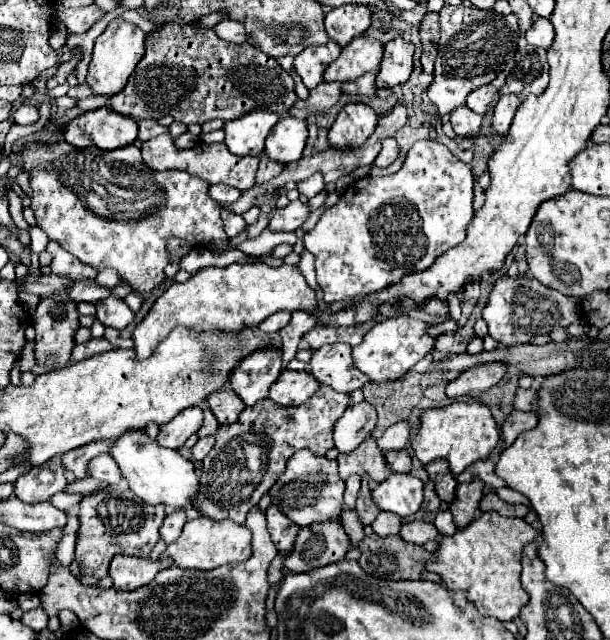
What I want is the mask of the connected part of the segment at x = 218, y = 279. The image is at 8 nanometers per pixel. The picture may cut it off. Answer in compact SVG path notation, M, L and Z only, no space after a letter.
M231 264L227 268L205 268L191 276L187 282L177 282L169 286L161 298L153 304L149 314L135 326L135 358L147 358L155 346L165 338L175 326L185 326L195 332L231 332L237 334L247 328L257 328L265 318L279 310L305 310L313 312L317 308L315 292L305 282L303 274L295 266L271 268L269 264Z

